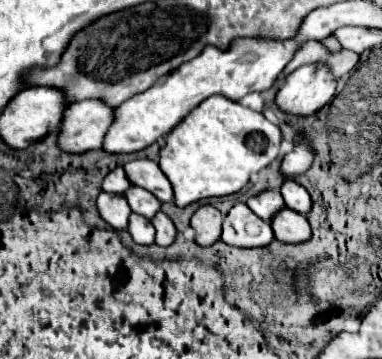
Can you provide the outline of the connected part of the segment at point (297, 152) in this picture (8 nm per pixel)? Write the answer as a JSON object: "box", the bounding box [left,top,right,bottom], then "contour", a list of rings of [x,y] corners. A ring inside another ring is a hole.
{"box":[282,140,314,176],"contour":[[[300,140],[294,146],[294,150],[284,156],[284,160],[282,160],[282,172],[298,176],[298,174],[306,172],[306,168],[310,168],[312,160],[314,160],[314,150],[310,148],[310,144],[306,140]]]}

